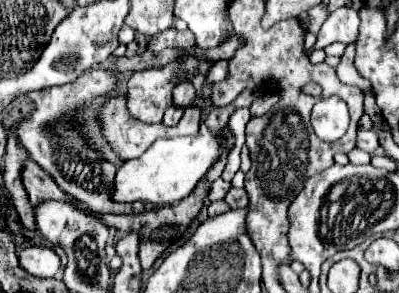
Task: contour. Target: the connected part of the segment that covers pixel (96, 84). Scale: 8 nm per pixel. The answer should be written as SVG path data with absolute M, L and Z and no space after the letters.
M92 69L84 71L80 79L70 85L48 87L32 91L30 99L36 109L30 117L22 119L16 127L16 137L28 151L28 155L56 181L56 185L70 195L74 201L90 207L94 213L142 213L142 203L112 203L112 177L116 175L116 165L104 159L88 131L82 123L82 111L96 97L110 95L118 85L118 73L112 69Z

